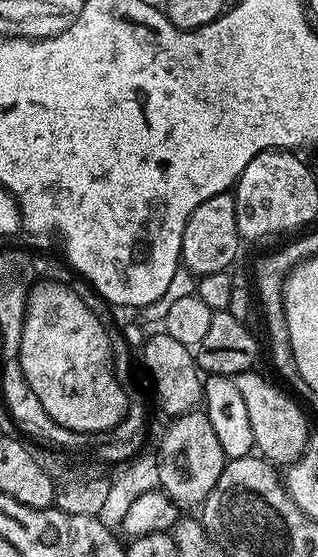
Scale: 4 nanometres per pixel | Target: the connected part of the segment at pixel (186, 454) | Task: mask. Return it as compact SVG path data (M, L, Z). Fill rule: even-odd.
M202 410L190 411L170 420L167 432L159 443L157 458L159 465L159 487L167 492L172 503L180 508L198 508L207 495L217 485L217 477L221 477L225 456L217 436L213 433L213 425L209 425L209 417Z

